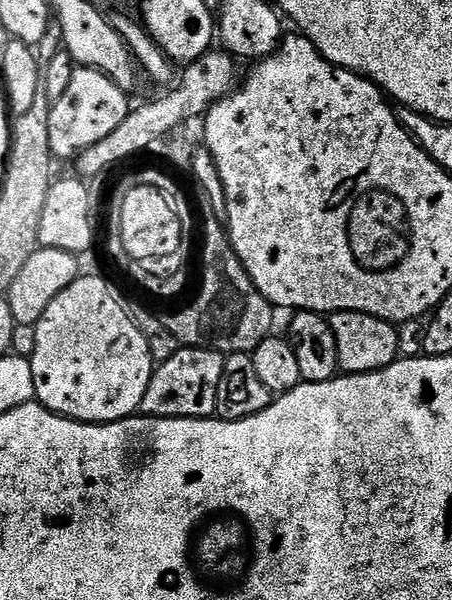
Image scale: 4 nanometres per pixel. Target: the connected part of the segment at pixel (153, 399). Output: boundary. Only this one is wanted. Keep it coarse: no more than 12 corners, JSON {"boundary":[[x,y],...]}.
{"boundary":[[185,346],[154,367],[138,413],[214,415],[224,355]]}

